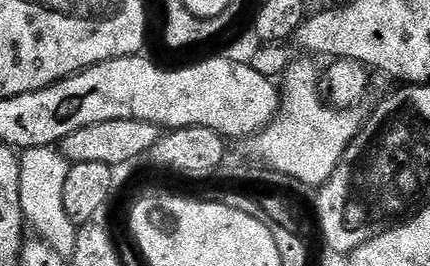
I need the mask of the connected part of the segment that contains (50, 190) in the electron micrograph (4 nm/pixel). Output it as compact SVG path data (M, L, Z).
M56 146L26 147L19 155L19 201L24 222L34 227L36 234L49 245L56 239L72 236L75 225L63 209L63 181L67 177L71 164Z

